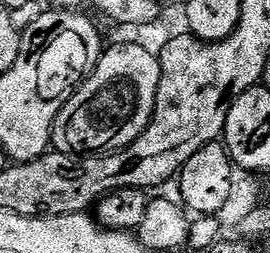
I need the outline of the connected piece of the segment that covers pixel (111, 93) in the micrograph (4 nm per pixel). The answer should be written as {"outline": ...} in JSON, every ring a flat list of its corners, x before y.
{"outline":[[114,44,103,51,101,58,98,60,94,71,82,81,82,85,75,88,72,98,68,103,63,104,60,114,54,123,54,138,52,141,53,147,59,152,68,152,75,156,85,156,87,154,105,154,107,152,119,152,121,148,126,148,132,142,136,142,136,138,140,138,140,134,148,126,148,122,154,113,154,103,156,102,156,90,160,86,160,62,155,53,150,53,142,44]]}

